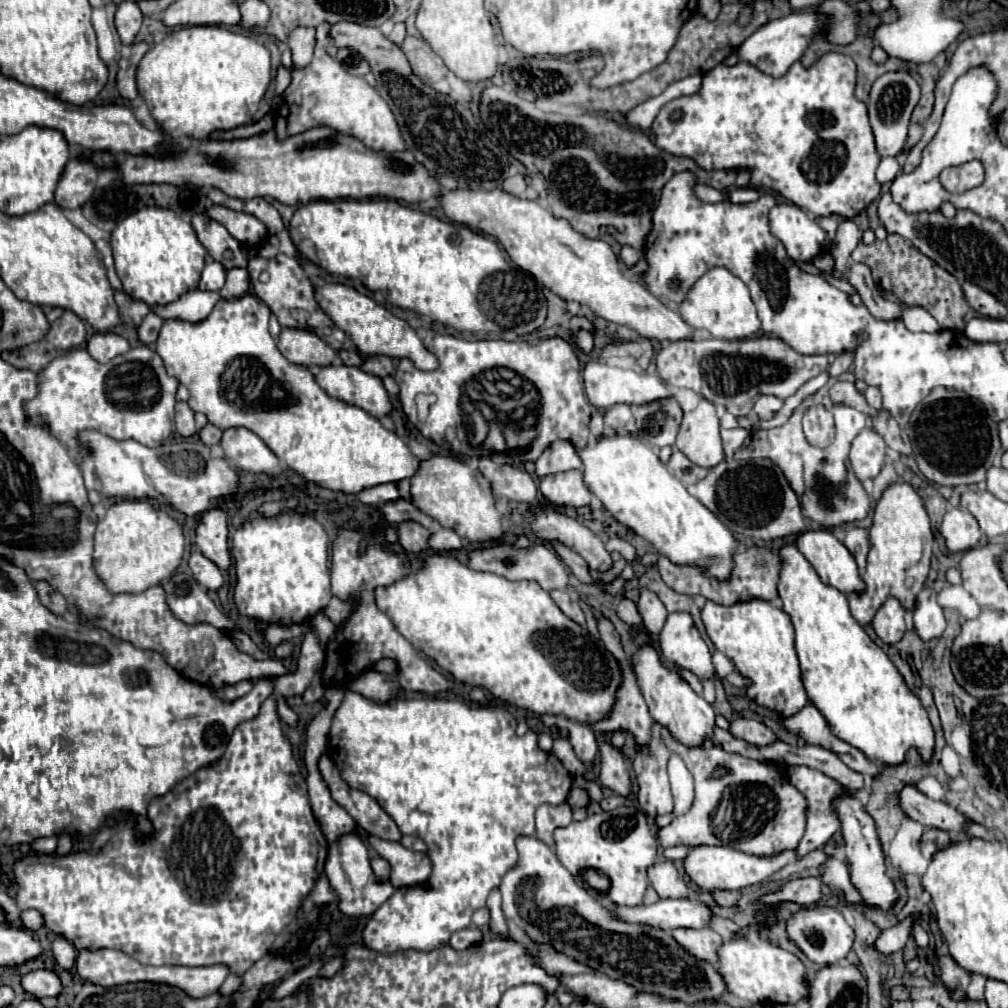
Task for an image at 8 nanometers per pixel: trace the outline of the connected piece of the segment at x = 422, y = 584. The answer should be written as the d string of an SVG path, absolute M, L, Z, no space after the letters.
M432 555L422 569L410 573L406 579L390 587L378 587L376 603L418 651L432 657L454 679L484 687L496 699L510 705L538 715L564 715L592 725L608 717L616 703L616 691L624 681L618 659L602 643L596 643L586 627L566 617L550 593L534 581L512 583L494 573L468 569L454 557Z

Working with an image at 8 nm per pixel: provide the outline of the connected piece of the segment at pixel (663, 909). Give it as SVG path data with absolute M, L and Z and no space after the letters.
M660 899L654 905L616 907L616 911L628 923L650 923L652 927L662 927L668 931L676 927L702 929L708 927L714 917L714 911L708 905L688 899Z

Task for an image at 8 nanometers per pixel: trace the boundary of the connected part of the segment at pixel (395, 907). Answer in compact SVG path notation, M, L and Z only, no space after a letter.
M346 691L342 697L342 703L338 707L338 711L334 713L332 719L332 727L328 733L328 749L336 749L336 765L342 767L342 779L358 789L368 793L372 799L378 801L378 805L396 821L398 829L404 835L418 835L426 847L428 847L428 857L430 857L430 849L432 849L432 873L430 877L420 883L420 885L412 885L412 887L398 887L390 899L386 899L368 919L368 923L362 929L362 937L366 947L388 955L394 953L398 949L416 949L416 951L432 951L438 949L442 945L446 945L452 937L452 933L470 927L470 917L476 909L484 907L484 901L488 897L488 893L492 889L496 889L502 881L502 877L514 869L518 865L518 853L516 853L516 839L526 835L526 837L534 837L536 835L536 825L534 825L534 813L540 805L562 805L566 801L566 795L570 793L572 787L572 775L568 773L568 769L560 763L560 759L554 753L542 751L538 747L538 735L534 731L528 731L524 737L516 735L516 721L514 717L502 709L502 707L474 707L462 700L449 699L396 699L390 701L386 705L378 705L378 703L370 703L368 699L364 699L362 695L358 695L356 691Z

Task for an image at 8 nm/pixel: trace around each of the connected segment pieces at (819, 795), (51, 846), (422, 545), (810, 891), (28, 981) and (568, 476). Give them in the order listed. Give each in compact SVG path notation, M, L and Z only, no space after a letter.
M804 765L788 767L788 781L800 793L804 793L804 797L808 799L808 825L806 825L806 833L804 833L802 841L796 847L796 859L802 859L810 851L822 849L830 841L830 837L840 831L840 821L838 821L838 815L836 815L836 811L832 807L832 799L838 797L838 795L842 795L844 793L844 787L840 783L836 783L834 779L822 775L820 771L814 771L814 769L804 767Z
M50 836L37 839L31 844L31 848L39 854L55 853L59 836Z
M402 523L398 525L398 533L400 533L398 541L408 553L422 553L424 549L428 549L428 541L432 535L420 523Z
M806 877L806 879L794 879L780 887L778 893L766 895L764 903L780 903L780 901L792 901L798 905L810 905L822 899L822 881L818 877Z
M30 971L22 977L22 989L34 997L56 997L62 991L62 983L52 971Z
M578 469L546 475L540 481L540 493L544 499L556 507L586 507L590 503L592 493L586 489L582 481L582 473Z

